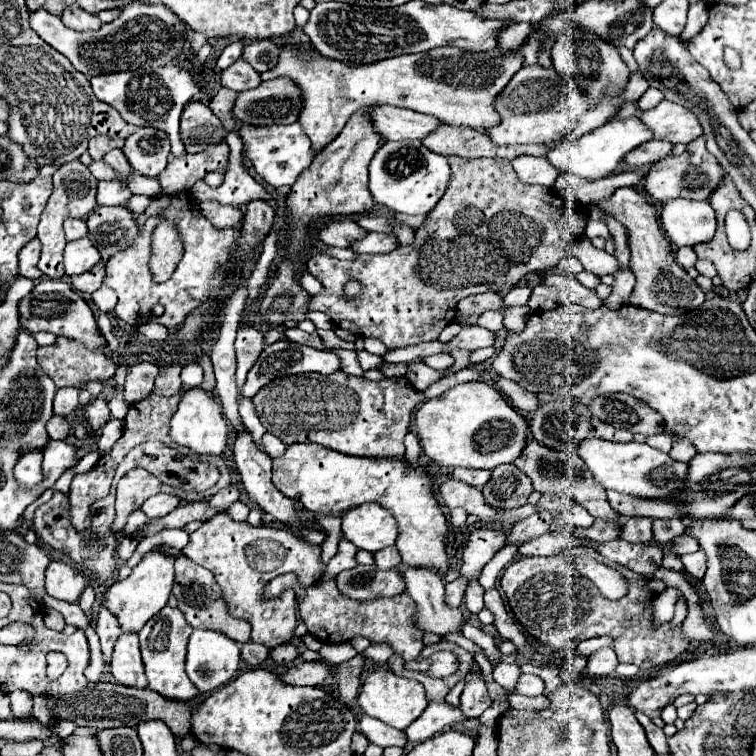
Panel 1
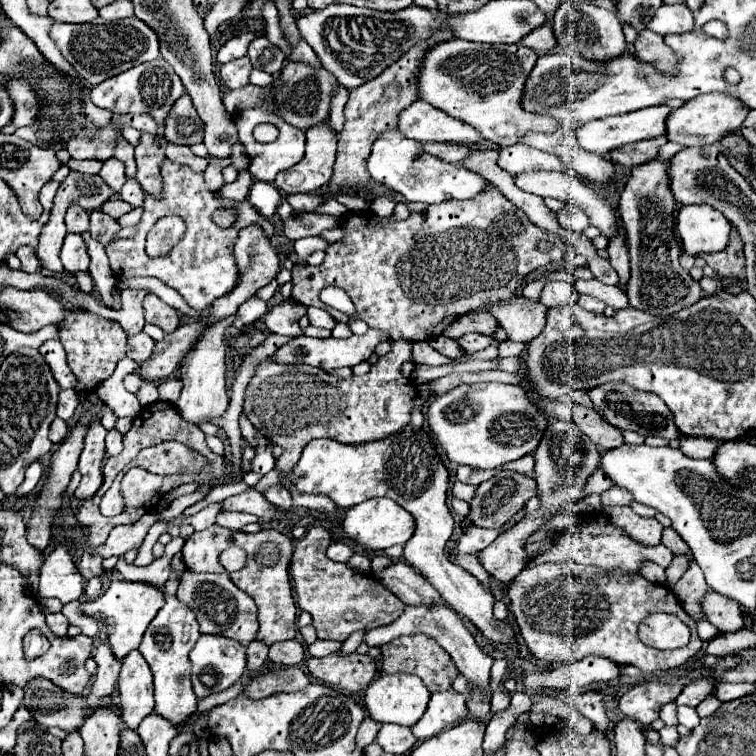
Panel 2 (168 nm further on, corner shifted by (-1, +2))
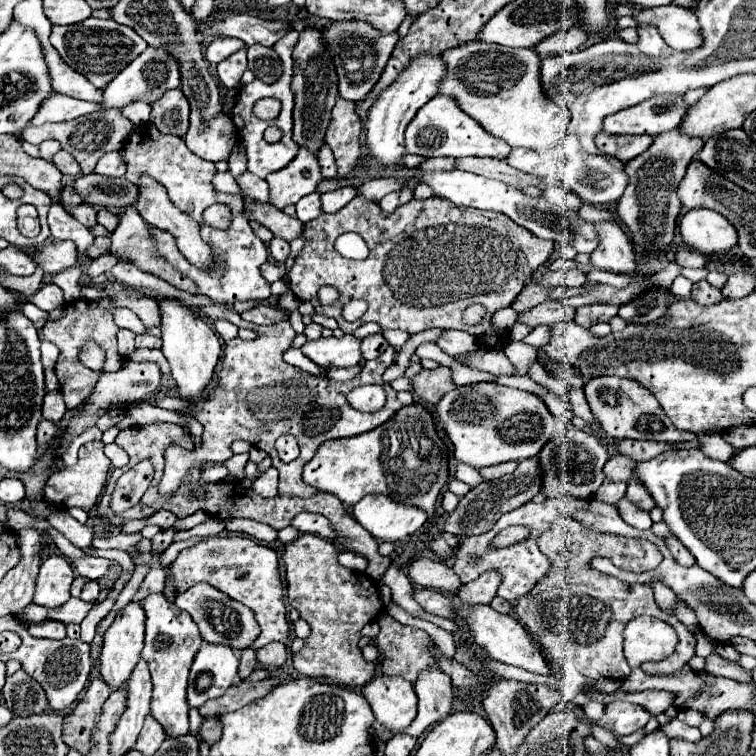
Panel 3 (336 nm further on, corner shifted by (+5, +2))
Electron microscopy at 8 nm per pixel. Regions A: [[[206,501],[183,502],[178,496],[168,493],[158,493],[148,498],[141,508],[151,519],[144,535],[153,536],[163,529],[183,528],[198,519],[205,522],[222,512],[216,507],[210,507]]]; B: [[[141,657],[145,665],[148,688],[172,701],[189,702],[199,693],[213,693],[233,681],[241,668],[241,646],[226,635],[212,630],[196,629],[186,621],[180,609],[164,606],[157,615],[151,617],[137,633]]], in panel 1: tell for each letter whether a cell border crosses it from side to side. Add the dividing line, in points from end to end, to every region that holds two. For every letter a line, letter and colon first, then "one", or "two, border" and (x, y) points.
A: two, border (182, 501), (169, 513), (151, 520)
B: two, border (193, 630), (186, 643), (184, 670), (198, 691)

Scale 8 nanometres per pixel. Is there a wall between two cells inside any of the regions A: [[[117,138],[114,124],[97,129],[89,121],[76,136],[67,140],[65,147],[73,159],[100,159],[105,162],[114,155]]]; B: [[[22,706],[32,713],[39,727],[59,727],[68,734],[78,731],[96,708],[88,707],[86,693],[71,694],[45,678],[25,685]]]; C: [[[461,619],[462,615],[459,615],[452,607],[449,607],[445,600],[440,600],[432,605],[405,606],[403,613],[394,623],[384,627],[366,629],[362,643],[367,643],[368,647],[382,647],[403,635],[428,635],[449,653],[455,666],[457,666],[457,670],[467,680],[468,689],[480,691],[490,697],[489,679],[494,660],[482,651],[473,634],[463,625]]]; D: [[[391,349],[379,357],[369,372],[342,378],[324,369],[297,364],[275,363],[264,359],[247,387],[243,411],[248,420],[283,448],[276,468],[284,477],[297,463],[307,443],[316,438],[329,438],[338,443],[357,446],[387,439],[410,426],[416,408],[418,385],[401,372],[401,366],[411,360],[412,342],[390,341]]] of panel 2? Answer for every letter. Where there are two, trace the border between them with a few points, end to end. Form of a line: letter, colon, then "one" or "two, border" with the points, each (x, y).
A: one
B: one
C: one
D: one

